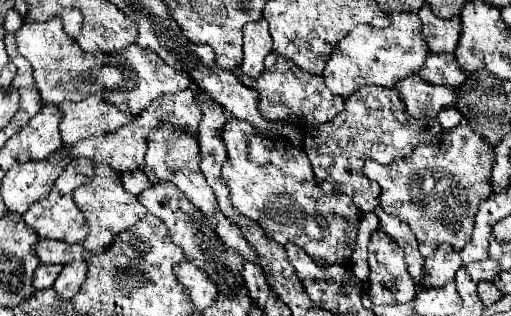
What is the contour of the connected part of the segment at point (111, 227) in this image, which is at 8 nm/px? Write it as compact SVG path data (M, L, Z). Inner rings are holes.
M104 162L96 164L96 178L92 182L88 182L86 186L80 186L74 196L78 198L78 206L82 206L82 212L86 214L89 231L84 240L84 248L90 252L98 252L98 250L106 250L110 246L110 242L122 232L132 228L138 218L142 218L142 214L146 214L146 210L142 210L142 204L138 202L136 196L128 194L122 188L122 180L120 174L110 170Z

